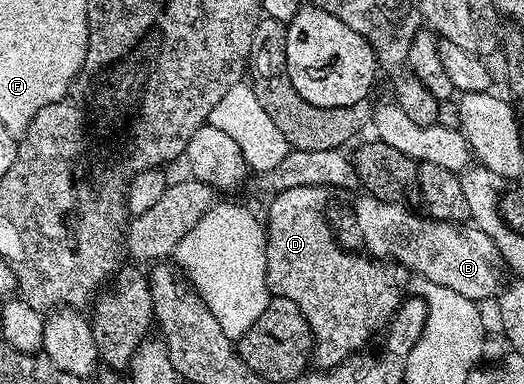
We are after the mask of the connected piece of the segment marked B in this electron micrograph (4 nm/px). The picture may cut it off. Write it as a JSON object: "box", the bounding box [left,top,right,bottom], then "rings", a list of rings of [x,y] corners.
{"box":[352,196,498,303],"rings":[[[363,196],[352,206],[352,222],[356,225],[356,234],[360,237],[360,242],[365,246],[371,257],[383,260],[385,263],[393,264],[397,262],[400,266],[405,266],[418,278],[425,278],[434,284],[442,284],[442,288],[451,288],[454,292],[459,292],[461,296],[466,296],[471,302],[483,303],[483,298],[488,298],[497,293],[496,286],[496,266],[498,267],[498,253],[493,235],[489,231],[480,231],[475,228],[469,229],[469,234],[463,229],[463,225],[455,222],[438,222],[434,218],[425,216],[423,213],[415,214],[408,206],[399,206],[383,202],[371,196]]]}

